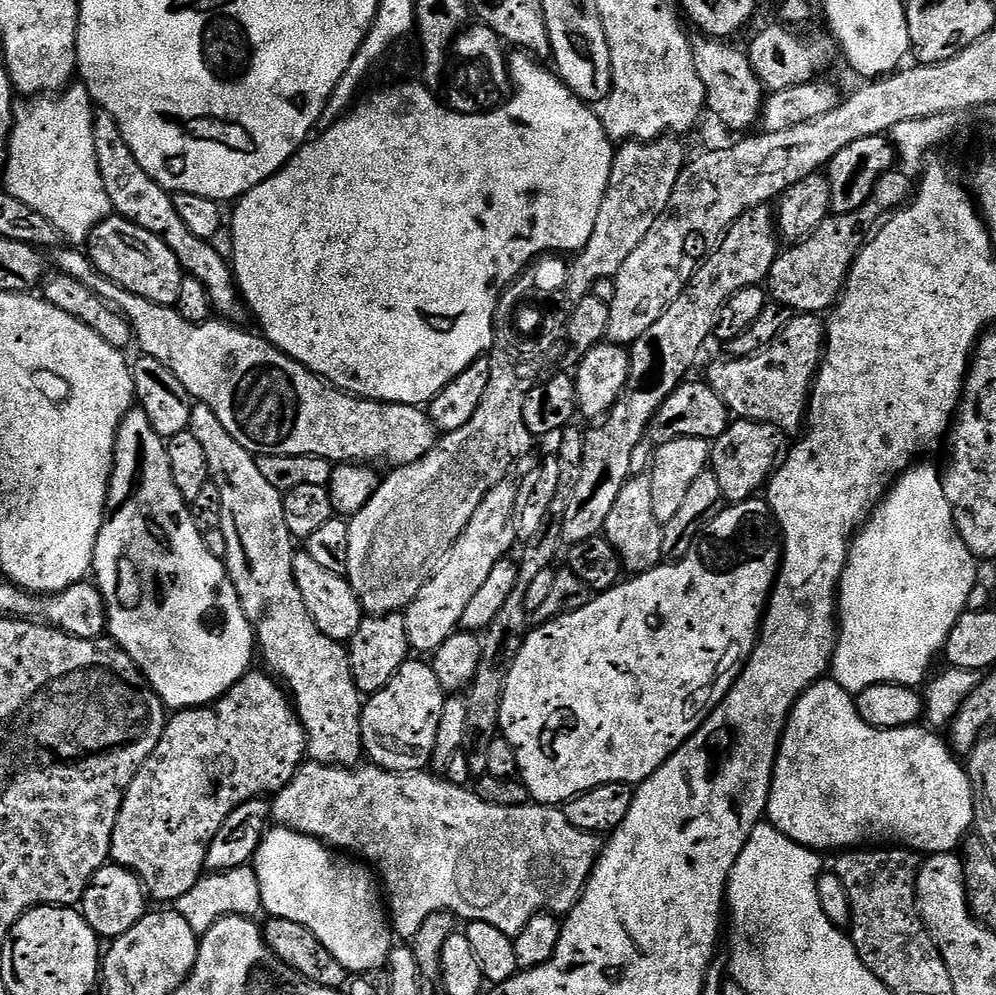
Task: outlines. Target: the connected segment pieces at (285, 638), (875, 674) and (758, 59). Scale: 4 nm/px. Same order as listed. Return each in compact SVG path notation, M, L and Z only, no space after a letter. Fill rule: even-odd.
M193 403L190 430L206 450L211 483L216 484L218 491L222 493L222 506L226 517L222 529L227 543L228 577L234 582L234 590L244 603L245 609L264 608L260 621L257 619L254 624L254 640L258 645L259 655L260 652L264 655L263 667L286 685L296 715L300 717L304 733L308 735L308 756L317 764L336 764L339 768L357 767L365 755L360 725L362 693L354 682L347 647L341 641L318 630L316 619L306 608L302 590L298 588L294 574L298 548L286 526L283 495L274 486L270 486L270 482L266 482L262 470L258 470L257 457L248 452L246 446L230 438L230 430L226 430L226 426L218 422L218 414L214 414L210 406Z
M919 464L893 483L868 523L856 533L848 550L848 565L840 575L838 635L830 676L853 694L875 684L905 684L907 688L923 685L932 659L943 653L950 630L966 611L970 590L978 582L978 558L962 542L946 498L941 469Z
M775 22L764 28L746 48L746 55L754 74L758 74L761 84L769 93L786 90L790 86L802 86L813 83L819 72L824 72L838 60L838 45L827 31L812 32L809 36L799 36L799 31Z

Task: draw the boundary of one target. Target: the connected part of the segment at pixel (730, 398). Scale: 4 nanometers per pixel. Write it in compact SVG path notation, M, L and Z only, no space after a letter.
M797 314L782 330L780 337L758 355L714 361L708 368L706 383L714 390L714 394L722 398L733 417L774 424L785 433L791 434L800 423L805 423L810 393L824 355L825 343L826 328L821 317L816 314Z

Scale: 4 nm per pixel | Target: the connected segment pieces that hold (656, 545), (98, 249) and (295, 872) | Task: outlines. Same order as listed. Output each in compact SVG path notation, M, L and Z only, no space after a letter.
M631 475L622 486L610 515L606 518L606 526L602 535L608 539L610 546L620 558L623 571L628 574L649 572L664 560L662 554L662 538L664 525L654 518L654 502L650 499L651 475Z
M113 214L92 231L86 251L96 269L119 288L125 288L138 298L146 298L152 304L175 306L178 302L186 273L174 250L170 250L162 238L150 234L150 230L142 230L142 226Z
M276 826L265 832L264 841L258 846L254 857L254 867L258 874L258 886L262 886L264 912L269 917L286 918L290 922L298 922L298 926L306 926L306 930L310 930L350 974L375 972L389 963L394 947L390 913L377 877L363 863L333 850L315 836Z

